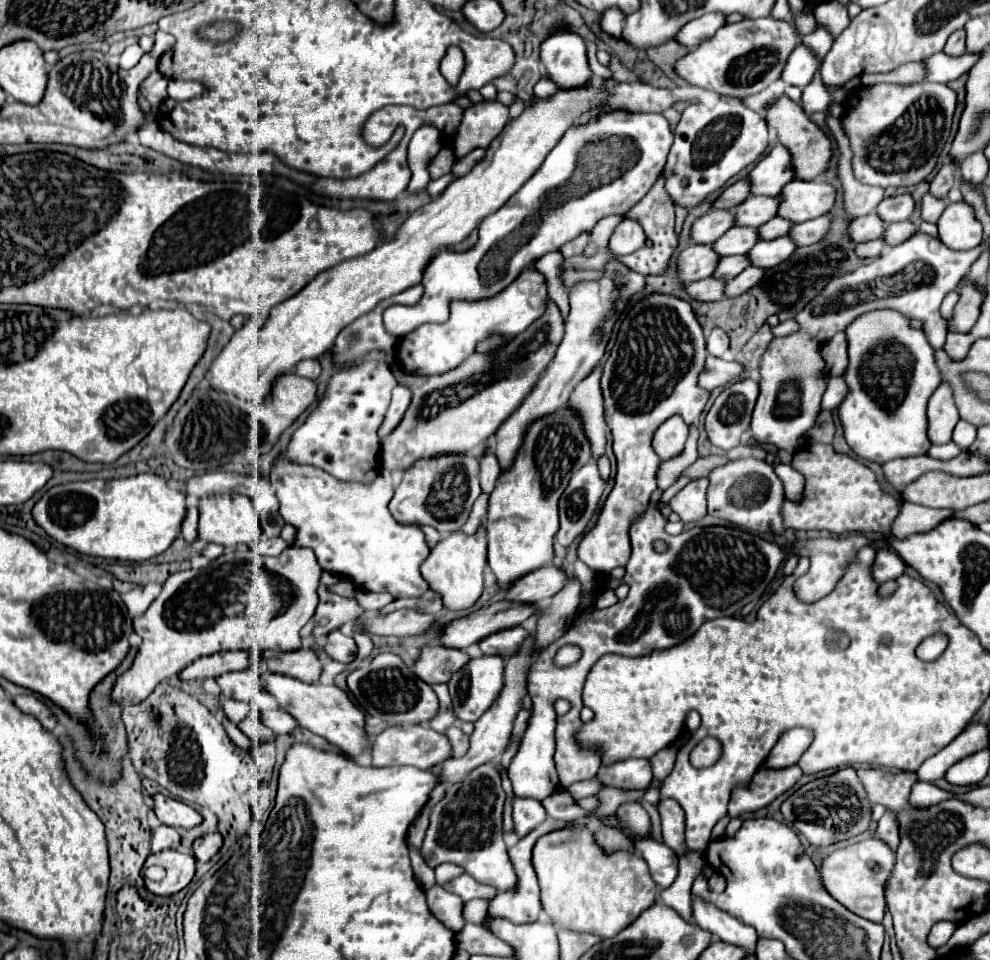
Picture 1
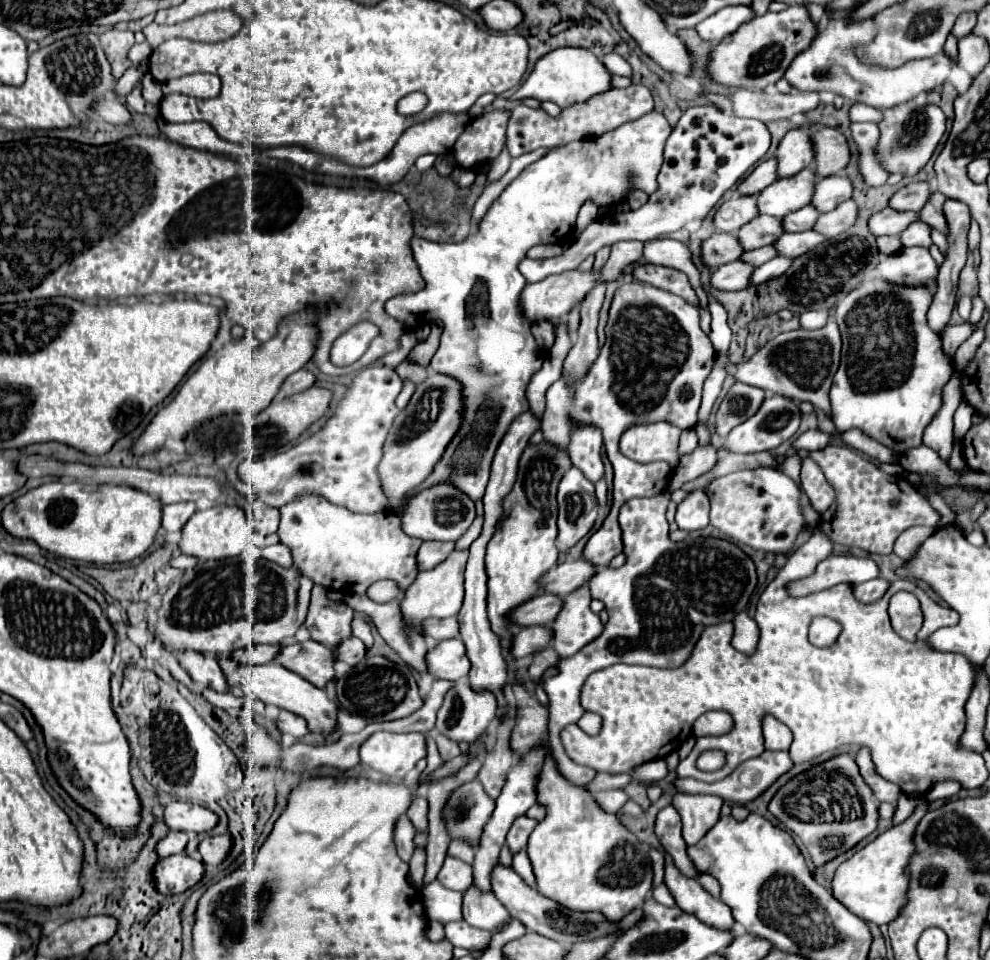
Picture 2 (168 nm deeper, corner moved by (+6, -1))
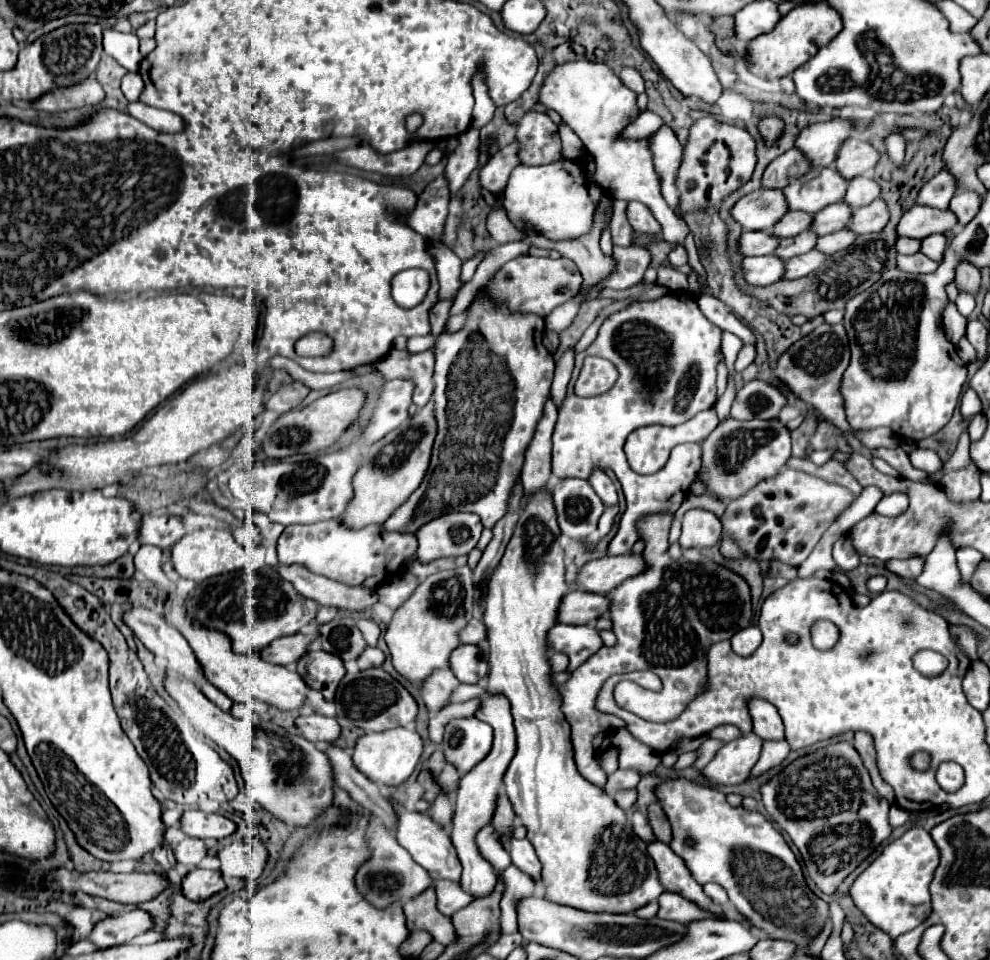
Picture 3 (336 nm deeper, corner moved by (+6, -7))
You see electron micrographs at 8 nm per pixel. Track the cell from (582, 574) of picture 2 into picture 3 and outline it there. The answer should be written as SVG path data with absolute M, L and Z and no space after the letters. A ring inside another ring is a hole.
M615 555L589 561L581 573L577 575L577 583L585 591L593 593L609 593L611 589L619 587L625 579L635 577L647 569L647 561L643 555Z

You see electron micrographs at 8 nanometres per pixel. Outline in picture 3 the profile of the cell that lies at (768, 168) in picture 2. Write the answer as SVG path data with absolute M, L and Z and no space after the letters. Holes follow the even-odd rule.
M791 149L791 151L783 153L781 157L777 157L777 159L765 169L763 187L783 189L783 187L787 187L793 179L803 177L809 169L811 169L809 159L807 159L799 149Z

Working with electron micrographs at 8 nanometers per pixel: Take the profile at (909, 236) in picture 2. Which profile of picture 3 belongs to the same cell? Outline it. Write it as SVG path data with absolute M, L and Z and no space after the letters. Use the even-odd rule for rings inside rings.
M931 235L931 237L925 237L921 241L921 251L935 259L935 261L941 261L943 259L943 251L947 247L947 237L945 235Z

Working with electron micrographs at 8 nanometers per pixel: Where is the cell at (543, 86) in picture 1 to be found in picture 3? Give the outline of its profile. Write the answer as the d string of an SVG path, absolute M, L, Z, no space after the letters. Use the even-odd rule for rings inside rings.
M567 125L559 127L559 135L563 139L563 157L567 157L571 161L579 161L585 155L585 147L583 147L581 139L575 137L575 133L571 133L571 129Z

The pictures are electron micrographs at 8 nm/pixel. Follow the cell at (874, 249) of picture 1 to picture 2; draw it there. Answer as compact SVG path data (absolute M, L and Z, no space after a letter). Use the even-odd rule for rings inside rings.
M877 237L877 247L879 247L879 253L889 255L889 253L899 251L901 243L897 241L897 237Z

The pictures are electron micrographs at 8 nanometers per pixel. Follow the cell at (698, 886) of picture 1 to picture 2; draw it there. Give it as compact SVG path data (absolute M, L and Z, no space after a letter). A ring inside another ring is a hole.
M665 807L659 811L657 821L655 821L655 833L665 849L665 853L671 855L673 865L679 867L679 871L689 877L689 879L697 879L699 871L695 869L693 861L687 855L687 845L681 837L681 819L679 813L675 811L675 807Z

